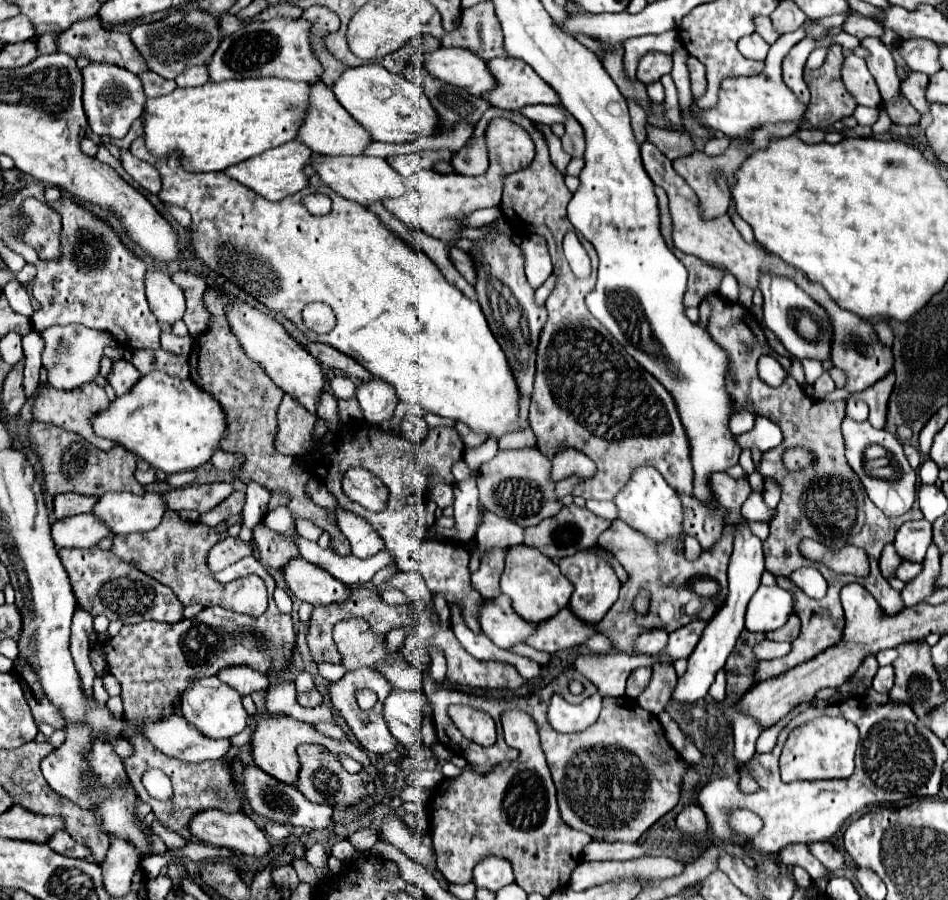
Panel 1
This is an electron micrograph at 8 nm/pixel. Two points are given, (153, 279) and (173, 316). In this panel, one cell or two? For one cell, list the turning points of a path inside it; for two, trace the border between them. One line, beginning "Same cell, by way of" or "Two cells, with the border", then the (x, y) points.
Same cell, by way of (165, 308)

